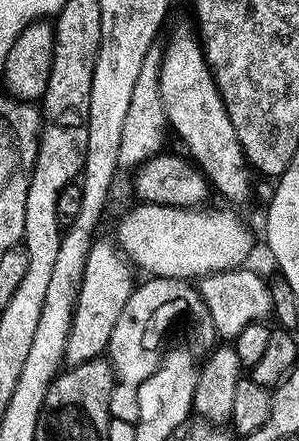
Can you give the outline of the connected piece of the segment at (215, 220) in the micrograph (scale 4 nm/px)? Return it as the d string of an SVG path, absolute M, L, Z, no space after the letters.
M141 202L118 227L117 244L139 269L156 277L195 280L207 274L241 268L252 251L252 237L236 214L224 209L184 209Z

